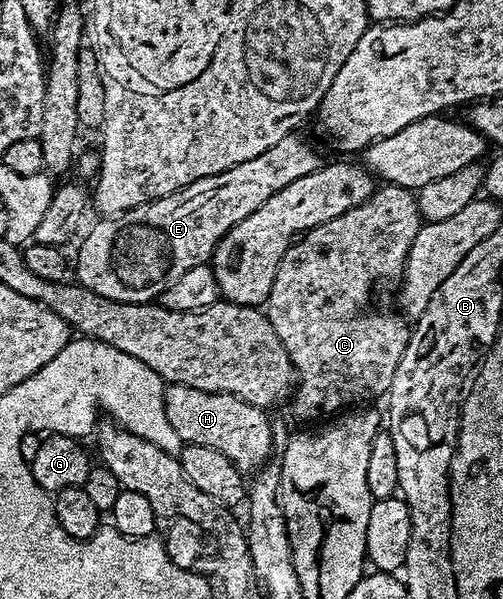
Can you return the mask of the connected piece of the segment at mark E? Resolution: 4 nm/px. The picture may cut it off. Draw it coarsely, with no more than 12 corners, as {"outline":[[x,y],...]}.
{"outline":[[299,133],[92,226],[74,278],[155,303],[322,158]]}

